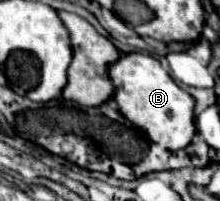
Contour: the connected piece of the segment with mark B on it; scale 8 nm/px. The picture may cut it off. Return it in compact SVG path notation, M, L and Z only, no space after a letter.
M140 51L122 53L108 67L108 75L116 87L112 99L118 103L120 113L138 129L142 129L156 145L178 151L190 143L192 135L196 133L194 99L174 83L174 79L152 55Z

